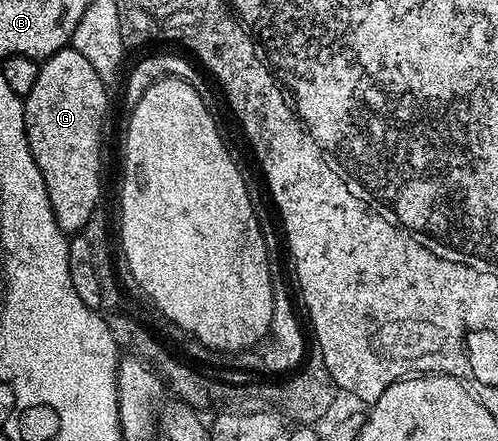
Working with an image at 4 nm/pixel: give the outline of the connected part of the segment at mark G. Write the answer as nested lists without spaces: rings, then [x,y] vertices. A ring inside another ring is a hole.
[[[67,46],[41,61],[36,82],[24,97],[28,146],[44,178],[48,202],[52,202],[52,214],[60,230],[67,234],[81,233],[92,214],[100,208],[98,199],[102,196],[102,119],[106,116],[106,88],[107,81],[102,80],[96,70],[92,70],[84,54]]]

